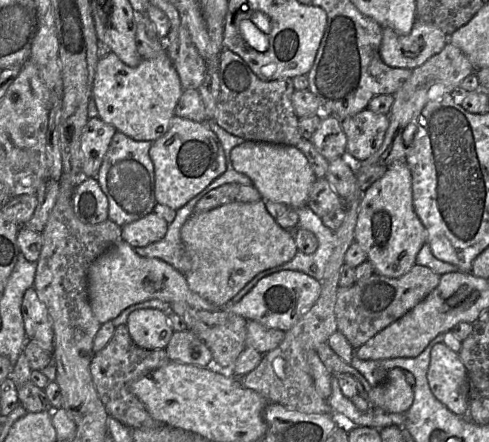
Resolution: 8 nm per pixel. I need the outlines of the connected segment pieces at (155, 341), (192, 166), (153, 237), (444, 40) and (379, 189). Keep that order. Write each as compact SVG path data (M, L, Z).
M146 308L130 313L126 327L134 343L147 350L162 350L174 332L164 311Z
M174 115L170 121L168 132L153 142L149 149L149 156L154 165L156 202L166 205L175 211L183 207L226 171L224 149L216 134L207 126L207 120L199 123Z
M154 211L122 226L122 239L131 247L145 247L160 241L166 234L169 223Z
M416 19L407 35L399 35L391 28L382 27L379 53L389 67L414 70L438 54L448 42L449 36L442 30Z
M404 161L393 162L385 174L364 191L354 236L379 275L399 278L416 264L416 256L427 242L427 231L414 210L412 175Z

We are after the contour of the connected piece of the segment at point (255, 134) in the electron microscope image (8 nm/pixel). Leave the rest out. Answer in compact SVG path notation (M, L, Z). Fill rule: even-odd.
M223 49L219 55L220 93L214 120L228 133L245 141L296 146L302 139L293 104L293 78L262 81L236 53Z

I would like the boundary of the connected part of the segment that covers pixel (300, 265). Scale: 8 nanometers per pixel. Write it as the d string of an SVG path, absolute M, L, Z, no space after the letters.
M297 251L295 256L292 260L290 260L287 263L281 264L279 266L276 266L274 268L270 268L267 270L264 270L257 274L250 282L248 282L242 290L240 290L231 300L231 304L238 303L262 278L277 273L284 270L293 270L293 271L299 271L303 272L314 279L321 282L323 276L324 276L324 270L315 270L312 271L311 266L315 265L315 263L321 258L321 255L316 253L316 251L312 254L304 254L300 251Z

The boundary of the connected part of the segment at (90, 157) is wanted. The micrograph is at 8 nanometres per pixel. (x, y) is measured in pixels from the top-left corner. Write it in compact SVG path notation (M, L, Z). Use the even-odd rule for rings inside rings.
M99 117L89 118L81 136L82 174L96 177L117 129Z

